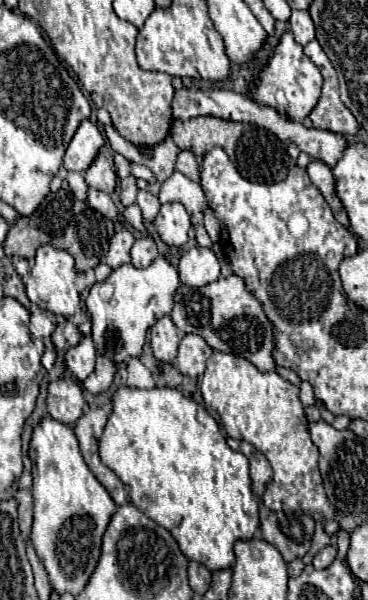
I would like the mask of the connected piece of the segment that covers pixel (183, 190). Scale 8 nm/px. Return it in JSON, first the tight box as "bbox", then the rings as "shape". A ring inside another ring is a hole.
{"bbox":[159,171,212,249],"shape":[[[175,171],[163,185],[161,185],[161,191],[159,191],[159,201],[161,203],[183,203],[185,209],[191,213],[191,221],[193,221],[193,227],[197,231],[197,243],[201,247],[207,247],[212,249],[212,241],[203,227],[203,207],[207,207],[205,203],[205,195],[203,195],[203,189],[193,183],[191,179],[187,179],[183,173]]]}

